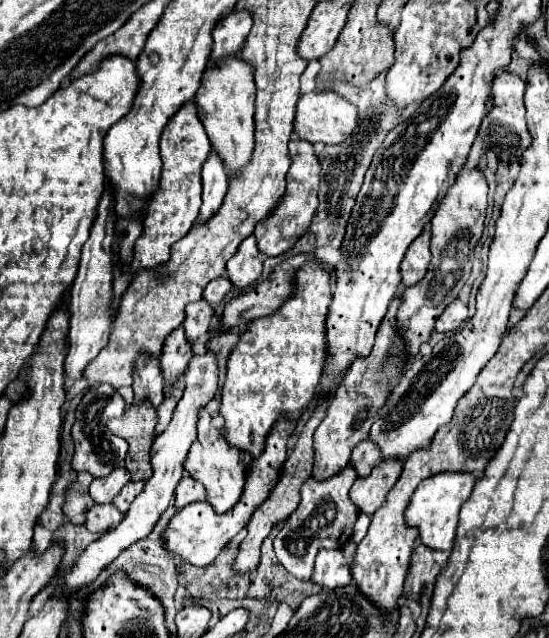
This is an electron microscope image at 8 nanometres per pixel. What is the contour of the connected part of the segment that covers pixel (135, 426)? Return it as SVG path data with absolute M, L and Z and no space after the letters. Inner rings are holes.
M151 403L131 405L123 417L111 419L109 429L123 437L129 443L129 451L125 457L125 467L131 475L131 481L143 481L151 475L149 451L153 445L153 429L157 425L157 411Z

